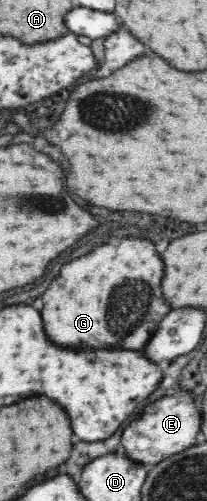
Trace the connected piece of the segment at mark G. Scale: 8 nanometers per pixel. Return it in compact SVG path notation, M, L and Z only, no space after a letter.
M112 237L84 257L66 263L58 277L44 291L42 319L46 335L56 343L72 349L142 349L158 327L158 321L170 311L162 297L164 261L156 253L154 241L140 237Z

